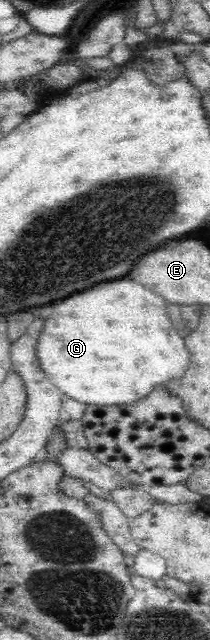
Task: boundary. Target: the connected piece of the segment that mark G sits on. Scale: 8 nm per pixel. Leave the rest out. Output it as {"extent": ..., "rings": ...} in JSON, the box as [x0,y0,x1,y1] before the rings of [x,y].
{"extent":[36,279,190,406],"rings":[[[129,279],[107,281],[83,295],[61,299],[55,303],[53,312],[44,321],[37,341],[36,356],[41,370],[64,396],[85,405],[110,406],[143,399],[155,386],[179,379],[189,367],[190,353],[185,341],[173,333],[171,321],[165,313],[167,301],[161,295]]]}

